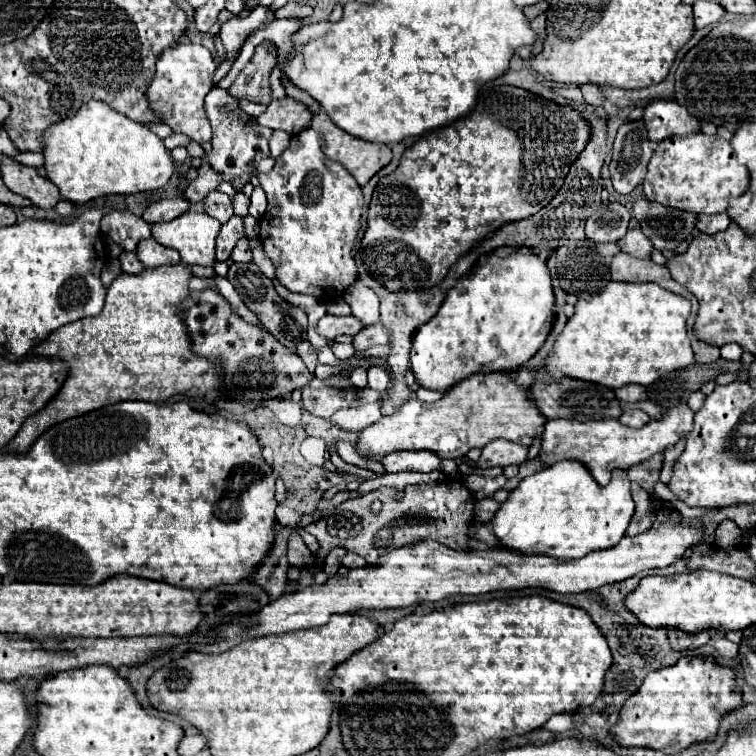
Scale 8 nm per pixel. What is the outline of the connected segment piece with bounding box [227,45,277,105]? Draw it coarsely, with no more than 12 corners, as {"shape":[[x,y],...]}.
{"shape":[[265,45],[227,89],[229,95],[267,105],[269,73],[277,55]]}

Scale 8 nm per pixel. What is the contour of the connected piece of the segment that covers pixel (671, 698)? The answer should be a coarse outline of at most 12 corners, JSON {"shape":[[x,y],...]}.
{"shape":[[703,657],[653,671],[611,729],[623,747],[713,741],[743,705]]}

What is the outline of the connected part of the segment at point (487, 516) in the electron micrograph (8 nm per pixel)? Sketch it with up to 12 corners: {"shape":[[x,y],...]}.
{"shape":[[495,499],[475,503],[475,521],[489,523],[501,503]]}

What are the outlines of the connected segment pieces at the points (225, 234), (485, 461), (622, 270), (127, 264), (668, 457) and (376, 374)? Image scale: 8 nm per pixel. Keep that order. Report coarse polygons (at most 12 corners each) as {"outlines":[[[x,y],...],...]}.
{"outlines":[[[233,217],[217,235],[217,261],[231,255],[245,235],[243,219]],[[507,439],[483,447],[477,467],[521,465],[529,449]],[[619,251],[609,271],[611,281],[655,281],[663,289],[689,299],[693,311],[687,319],[692,331],[698,301],[671,279],[665,265]],[[135,253],[119,257],[125,273],[139,273],[143,269]],[[685,439],[664,453],[661,481],[667,485],[672,467],[685,447]],[[369,369],[369,387],[385,391],[391,373],[387,369]]]}

